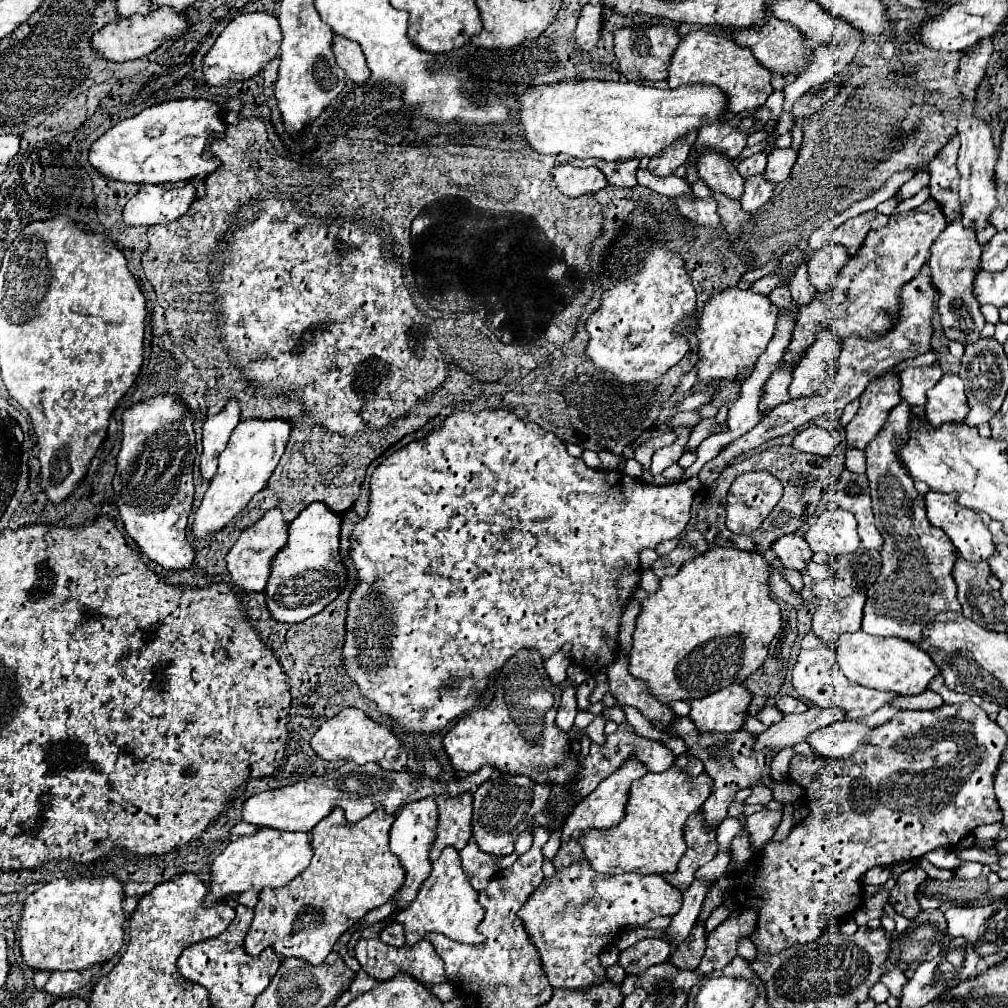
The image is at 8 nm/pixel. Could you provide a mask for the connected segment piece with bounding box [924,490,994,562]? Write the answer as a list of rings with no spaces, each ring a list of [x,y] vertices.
[[[928,490],[926,496],[926,512],[928,512],[928,520],[936,526],[942,528],[946,532],[946,536],[952,540],[952,544],[960,550],[960,554],[966,560],[972,562],[982,562],[988,560],[994,554],[994,544],[992,544],[992,534],[990,530],[982,524],[980,516],[976,510],[968,510],[964,506],[960,506],[956,502],[956,496],[948,496],[948,494],[940,494],[940,492],[932,492]]]

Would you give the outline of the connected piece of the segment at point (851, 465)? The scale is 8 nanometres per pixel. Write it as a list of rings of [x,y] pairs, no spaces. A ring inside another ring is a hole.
[[[848,448],[846,450],[846,468],[858,474],[866,472],[866,462],[864,462],[864,452],[860,452],[858,448]]]

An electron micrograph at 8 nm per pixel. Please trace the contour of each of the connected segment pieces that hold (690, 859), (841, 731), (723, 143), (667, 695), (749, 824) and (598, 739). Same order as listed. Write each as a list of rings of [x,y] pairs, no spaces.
[[[702,808],[696,816],[688,816],[688,820],[684,824],[684,840],[686,840],[688,848],[686,848],[684,856],[680,858],[676,874],[664,876],[664,880],[668,880],[668,884],[678,888],[680,892],[688,890],[688,886],[692,884],[694,872],[700,866],[704,866],[708,860],[712,860],[718,852],[716,828],[710,828],[704,822]]]
[[[844,720],[812,732],[806,742],[820,756],[850,758],[854,750],[864,744],[864,736],[868,732],[870,732],[868,726]]]
[[[744,110],[740,116],[736,114],[730,120],[724,122],[714,122],[714,124],[706,124],[704,128],[700,128],[696,144],[692,146],[692,156],[704,148],[712,148],[718,150],[726,156],[740,156],[746,140],[752,132],[744,132],[740,130],[740,120],[744,118],[752,118],[754,120],[754,130],[764,130],[764,122],[760,118],[756,118],[756,110]]]
[[[710,548],[704,556],[688,560],[676,576],[660,578],[660,588],[642,602],[636,618],[634,644],[630,650],[630,674],[646,682],[648,692],[660,702],[704,698],[732,682],[744,682],[756,672],[766,656],[768,644],[780,630],[780,608],[770,598],[768,562],[758,552],[732,548]]]
[[[762,810],[746,818],[746,828],[750,832],[750,844],[754,852],[760,852],[764,844],[774,836],[782,820],[782,810]]]
[[[600,714],[600,716],[596,716],[596,718],[590,722],[588,728],[580,730],[580,732],[578,732],[576,736],[572,736],[570,740],[582,740],[582,736],[588,736],[592,744],[604,744],[604,740],[606,740],[606,736],[604,736],[604,724],[606,724],[606,718]]]

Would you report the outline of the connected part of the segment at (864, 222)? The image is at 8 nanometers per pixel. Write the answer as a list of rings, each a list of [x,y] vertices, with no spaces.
[[[875,209],[863,213],[852,220],[847,220],[832,232],[832,240],[842,244],[848,254],[856,254],[856,250],[862,246],[864,239],[872,228],[883,227],[887,224],[889,217],[877,212]]]

